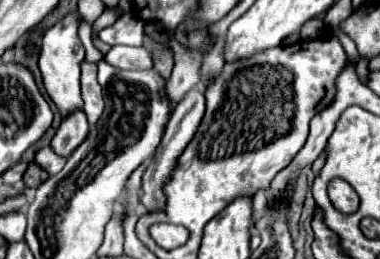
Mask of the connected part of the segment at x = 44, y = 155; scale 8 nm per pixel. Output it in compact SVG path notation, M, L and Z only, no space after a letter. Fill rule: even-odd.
M47 145L47 147L43 147L43 149L39 149L39 151L37 151L37 155L35 155L35 163L39 163L39 167L43 167L49 175L59 173L59 171L63 169L65 161L67 161L67 159L63 159L63 157L61 157L61 155L57 155L55 151L51 151L51 147L49 147L49 145Z

